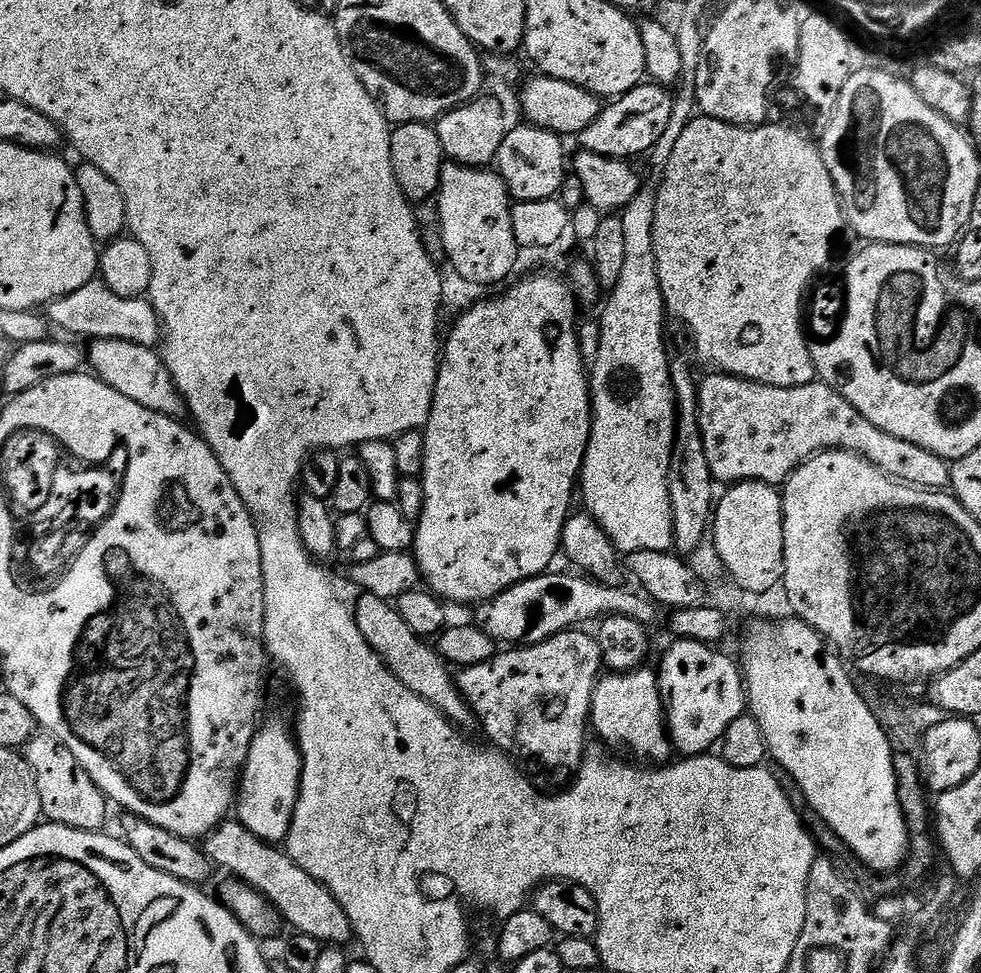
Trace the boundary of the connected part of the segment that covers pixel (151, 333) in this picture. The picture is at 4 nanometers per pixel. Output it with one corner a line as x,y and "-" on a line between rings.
99,278
86,282
86,286
82,286
82,290
74,290
74,294
52,301
47,305
46,319
53,329
61,328
72,338
88,336
89,341
125,340
150,349
155,349
162,340
162,325
149,300
122,298

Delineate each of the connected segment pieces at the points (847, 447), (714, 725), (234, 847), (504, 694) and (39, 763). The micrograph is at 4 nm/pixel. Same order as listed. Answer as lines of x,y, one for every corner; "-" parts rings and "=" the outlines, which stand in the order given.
711,374
699,381
700,397
700,433
706,446
706,462
710,462
712,477
721,485
741,484
743,480
760,480
763,484
783,485
791,478
794,470
804,464
811,456
820,452
853,452
865,456
878,470
882,470
891,480
907,484
914,488
926,488
930,492
947,489
952,483
952,470
949,461
938,454
930,454
930,450
922,450
922,446
914,446
914,442
902,442
902,438
894,438
894,434
886,434
886,430
878,430
874,422
862,418
842,394
823,382
813,382
806,386
779,388
766,386
753,380
744,380
740,376
727,374
=
677,639
669,646
664,661
658,667
660,696
664,700
664,710
668,722
668,735
671,736
675,751
681,757
703,756
711,753
712,748
721,743
734,718
745,715
746,685
744,674
739,663
736,664
728,656
715,652
715,647
701,644
696,640
=
229,818
219,824
203,841
202,847
217,869
225,868
229,877
241,880
263,894
280,912
283,923
296,928
292,930
299,935
313,936
328,946
344,946
348,939
353,939
352,923
338,898
334,898
334,894
322,886
322,882
310,878
310,874
306,874
298,862
288,857
283,847
268,844
250,834
250,830
246,830
239,820
=
586,630
560,632
540,644
506,650
510,652
500,650
486,662
466,666
455,673
458,690
476,715
479,727
484,727
485,734
492,739
491,747
505,754
540,752
536,768
544,776
556,776
552,780
556,790
571,785
578,766
584,763
584,735
590,732
592,699
606,668
597,637
582,631
=
37,734
30,743
24,745
22,749
24,761
34,770
34,782
38,785
38,798
42,798
43,819
49,824
61,824
74,830
83,832
104,832
104,823
108,820
108,808
110,801
105,796
104,791
86,774
82,762
74,758
74,753
70,751
70,746
66,746
57,736
47,734

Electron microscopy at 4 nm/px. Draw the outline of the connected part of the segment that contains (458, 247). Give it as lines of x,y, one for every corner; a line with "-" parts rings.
445,163
440,179
440,191
435,197
435,202
440,207
440,229
444,235
444,254
447,263
452,263
453,270
472,284
502,283
515,270
522,249
515,240
511,222
514,201
508,195
508,187
499,172
484,168
467,168
464,164

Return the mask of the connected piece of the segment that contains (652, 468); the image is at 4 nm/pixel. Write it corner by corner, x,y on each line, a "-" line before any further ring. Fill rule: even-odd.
674,118
666,126
662,138
652,147
652,176
641,183
638,194
622,210
620,221
626,233
626,262
622,266
622,278
618,286
611,289
604,316
599,317
602,342
598,346
596,359
590,364
590,387
592,390
592,433
588,449
584,455
584,465
580,467
578,492
584,495
587,515
592,516
602,530
614,542
622,554
642,550
669,551
674,544
674,518
668,489
668,475
672,465
672,448
676,445
676,395
672,392
672,379
668,369
669,349
664,349
664,320
666,309
662,290
658,282
658,266
654,254
654,214
656,195
661,178
670,166
674,145
680,141
682,130
686,130
688,120

